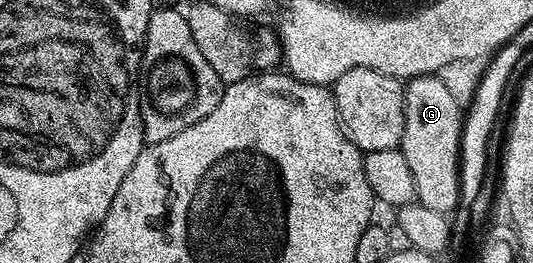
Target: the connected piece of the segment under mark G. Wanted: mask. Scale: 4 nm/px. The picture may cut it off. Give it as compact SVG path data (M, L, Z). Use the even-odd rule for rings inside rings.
M440 76L414 77L405 85L405 122L400 151L411 167L411 176L415 179L417 201L431 211L452 214L452 209L461 201L461 175L459 158L461 155L461 127L463 124L463 106L458 101L458 94L448 89Z

